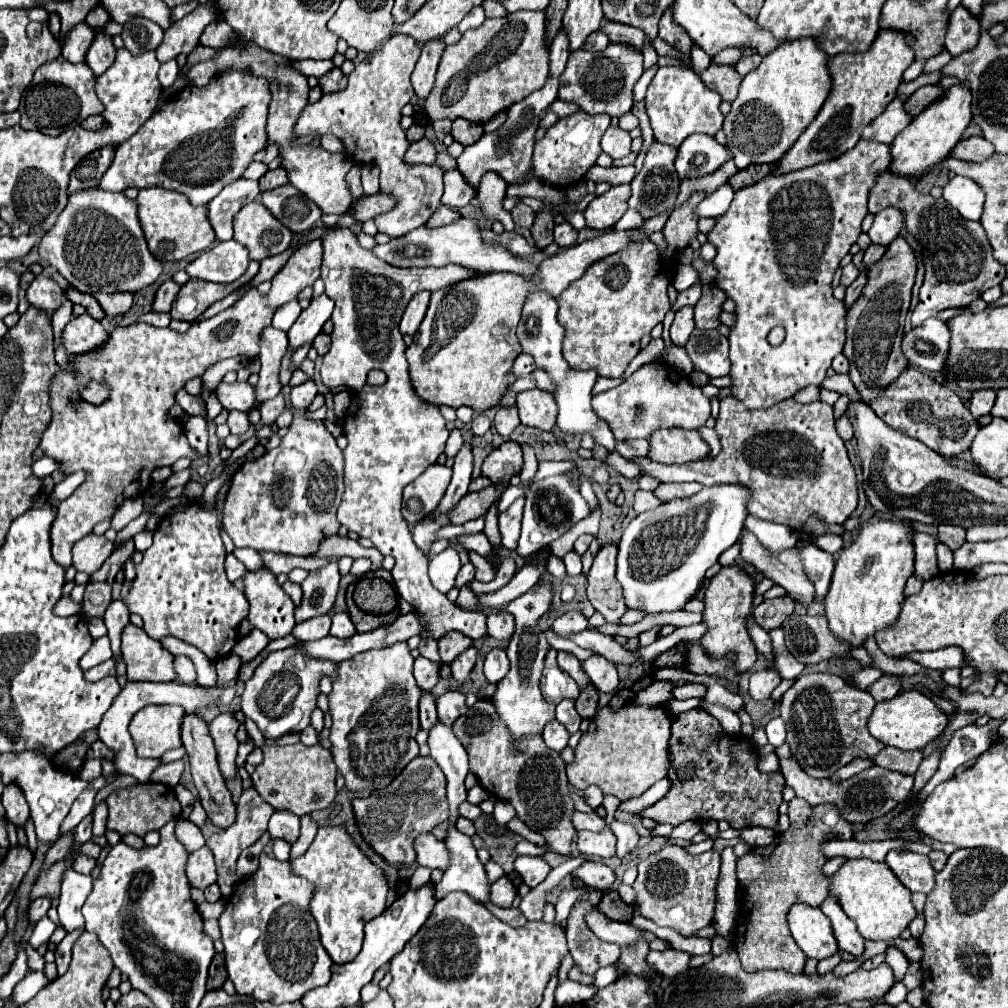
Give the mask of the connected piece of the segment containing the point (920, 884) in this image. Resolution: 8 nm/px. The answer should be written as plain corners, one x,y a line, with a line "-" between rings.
891,850
885,858
885,864
895,872
895,876
911,890
929,894
935,884
935,870
927,856
907,852
907,850

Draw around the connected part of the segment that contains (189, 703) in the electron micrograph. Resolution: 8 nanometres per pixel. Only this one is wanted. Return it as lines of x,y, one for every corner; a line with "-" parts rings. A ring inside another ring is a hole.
127,682
125,688
121,688
119,696
115,698
115,702
111,704
111,708
107,710
107,714
103,716
97,732
99,732
99,740
113,750
113,764
117,768
117,772
121,774
129,774
133,778
137,778
139,782
147,782
149,774
155,770
155,766
159,766
159,760
141,760
135,752
135,744
133,738
129,734
129,722
135,716
135,712
139,712
141,708
149,706
149,704
179,704
183,706
189,714
199,714
199,710
209,708
211,704
215,706
227,706
231,704
231,700
235,698
235,690
233,688
219,688
219,686
199,686
199,684
181,684
181,682

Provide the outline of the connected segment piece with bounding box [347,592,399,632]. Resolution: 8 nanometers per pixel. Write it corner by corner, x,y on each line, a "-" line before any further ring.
351,592
347,596
347,604
349,604
349,616
351,616
357,632
371,632
371,630
375,630
379,626
387,626
387,624
391,624
393,620
399,618
399,608
395,608
393,612
389,612
385,616
371,616
367,612
359,612
359,608
355,608

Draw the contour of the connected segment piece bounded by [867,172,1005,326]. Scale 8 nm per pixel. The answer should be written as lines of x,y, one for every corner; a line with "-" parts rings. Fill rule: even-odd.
883,172
869,194
867,207
868,213
873,215
887,207
905,210
905,228
921,244
925,280
919,292
919,304
911,314
913,326
923,324
939,310
967,306
979,298
981,292
1003,282
1005,268
993,260
981,222
965,220
953,206
947,204
945,198
933,198
931,194
919,192
909,178

